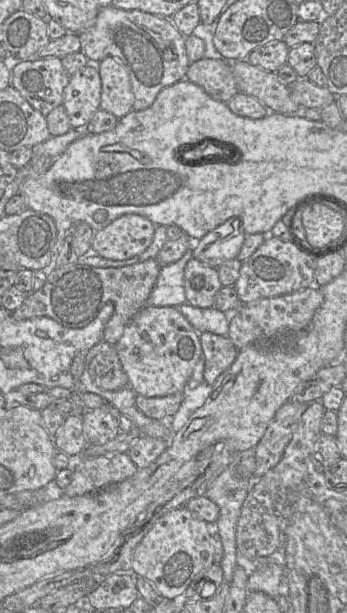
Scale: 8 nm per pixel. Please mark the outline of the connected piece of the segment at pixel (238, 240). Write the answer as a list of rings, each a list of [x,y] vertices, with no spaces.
[[[230,218],[199,241],[191,241],[190,249],[193,249],[194,259],[218,268],[237,258],[246,235],[240,219]]]

